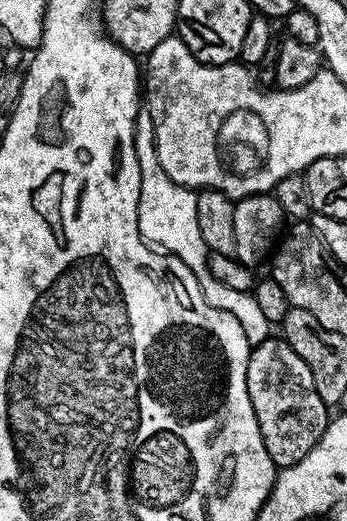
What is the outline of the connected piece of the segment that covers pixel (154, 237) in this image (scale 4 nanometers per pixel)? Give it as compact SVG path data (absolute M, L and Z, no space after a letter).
M148 108L138 109L135 128L135 156L139 160L141 183L139 184L139 208L137 223L139 232L146 242L160 248L164 253L173 254L183 264L191 268L191 272L199 280L199 288L203 292L205 302L211 308L219 308L223 312L231 312L239 324L243 324L243 336L247 336L250 347L258 346L264 338L270 337L271 323L259 304L255 304L252 293L240 294L235 288L227 288L227 284L219 284L209 271L210 249L199 233L199 219L195 216L195 204L198 191L175 184L167 172L163 172L163 164L159 164L159 152L155 144L155 124L151 120Z

